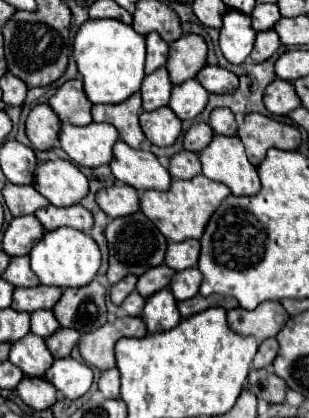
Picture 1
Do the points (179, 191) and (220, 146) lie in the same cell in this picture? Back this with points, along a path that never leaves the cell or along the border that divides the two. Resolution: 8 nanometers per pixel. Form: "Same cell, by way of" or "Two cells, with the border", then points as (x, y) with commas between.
Two cells, with the border (202, 174), (213, 181), (227, 185), (231, 190), (232, 196)

